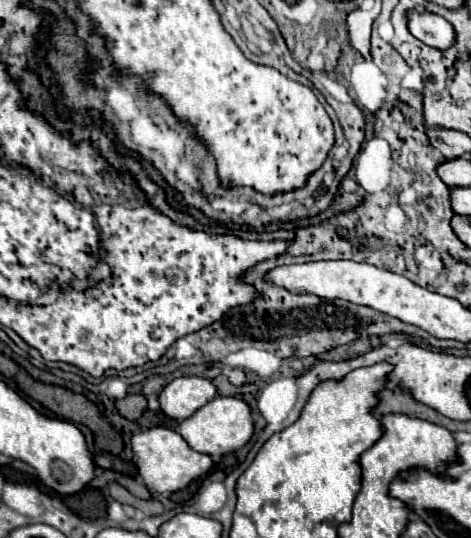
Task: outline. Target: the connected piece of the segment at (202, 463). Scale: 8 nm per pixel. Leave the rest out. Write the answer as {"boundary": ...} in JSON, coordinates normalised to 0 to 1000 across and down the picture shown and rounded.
{"boundary":[[[325,794],[316,801],[291,805],[278,812],[278,827],[282,842],[291,846],[295,883],[321,916],[367,916],[393,909],[406,894],[435,887],[452,868],[452,853],[444,846],[410,838],[380,805],[355,794]]]}

